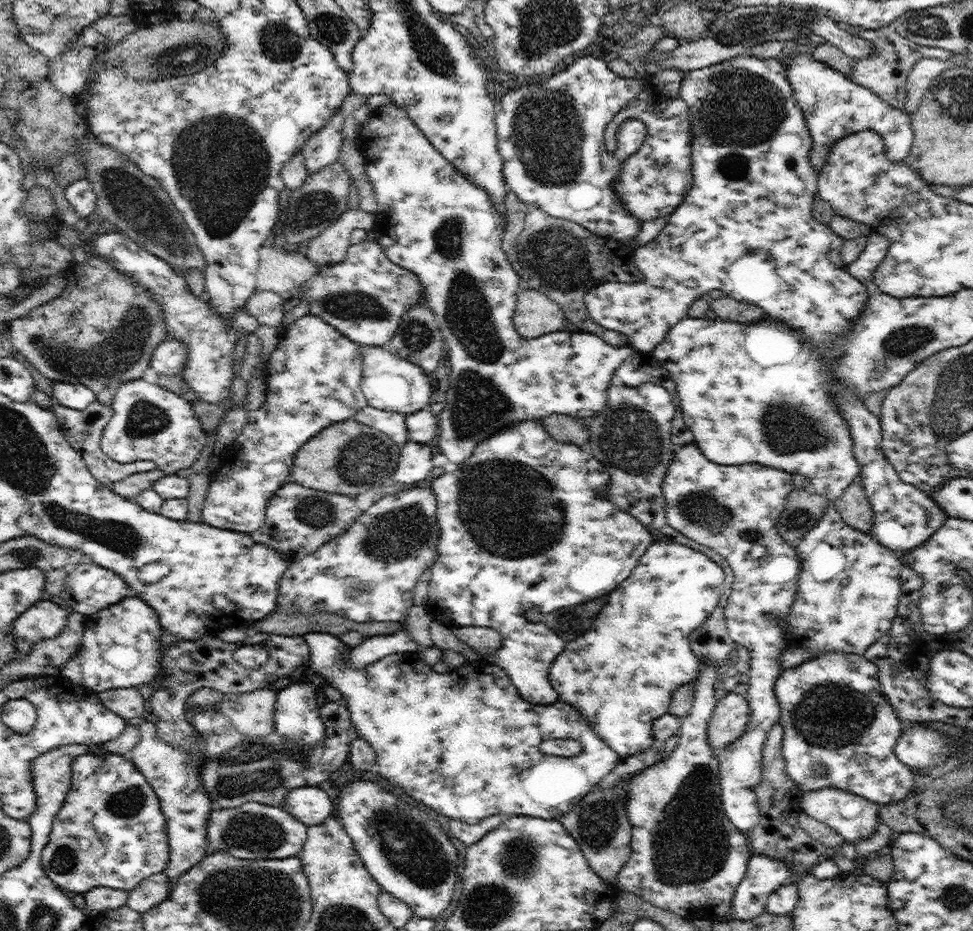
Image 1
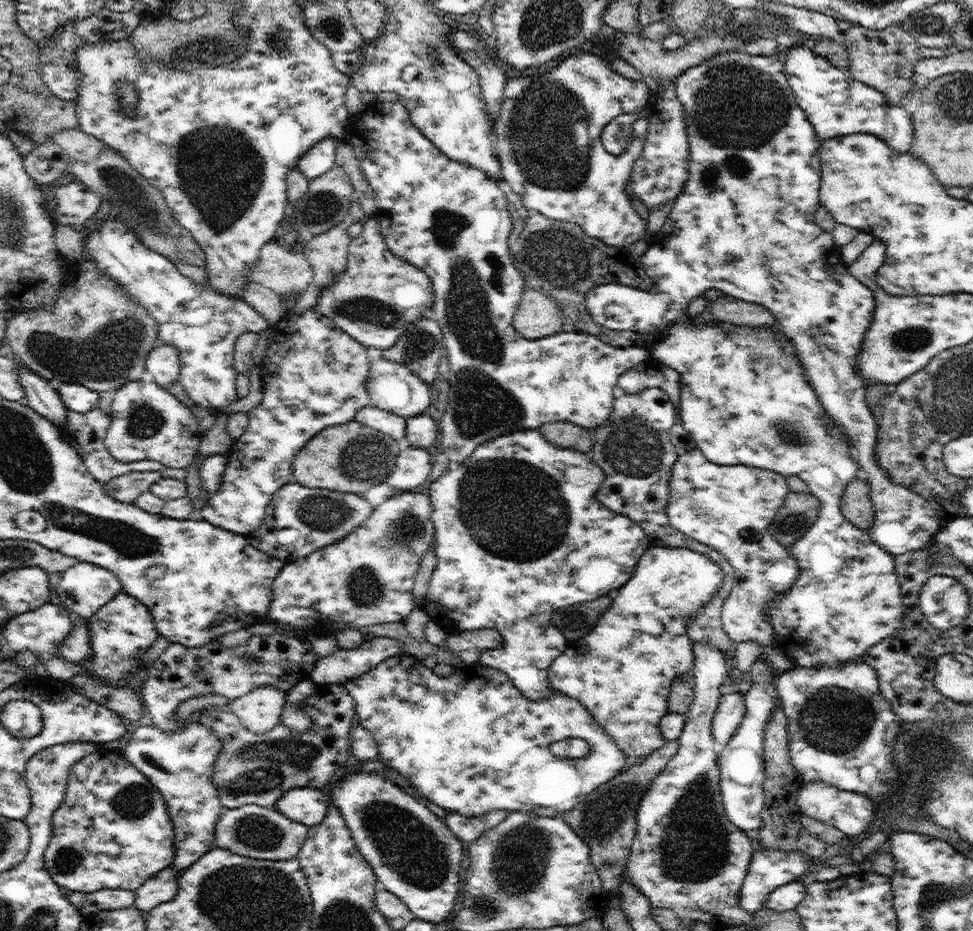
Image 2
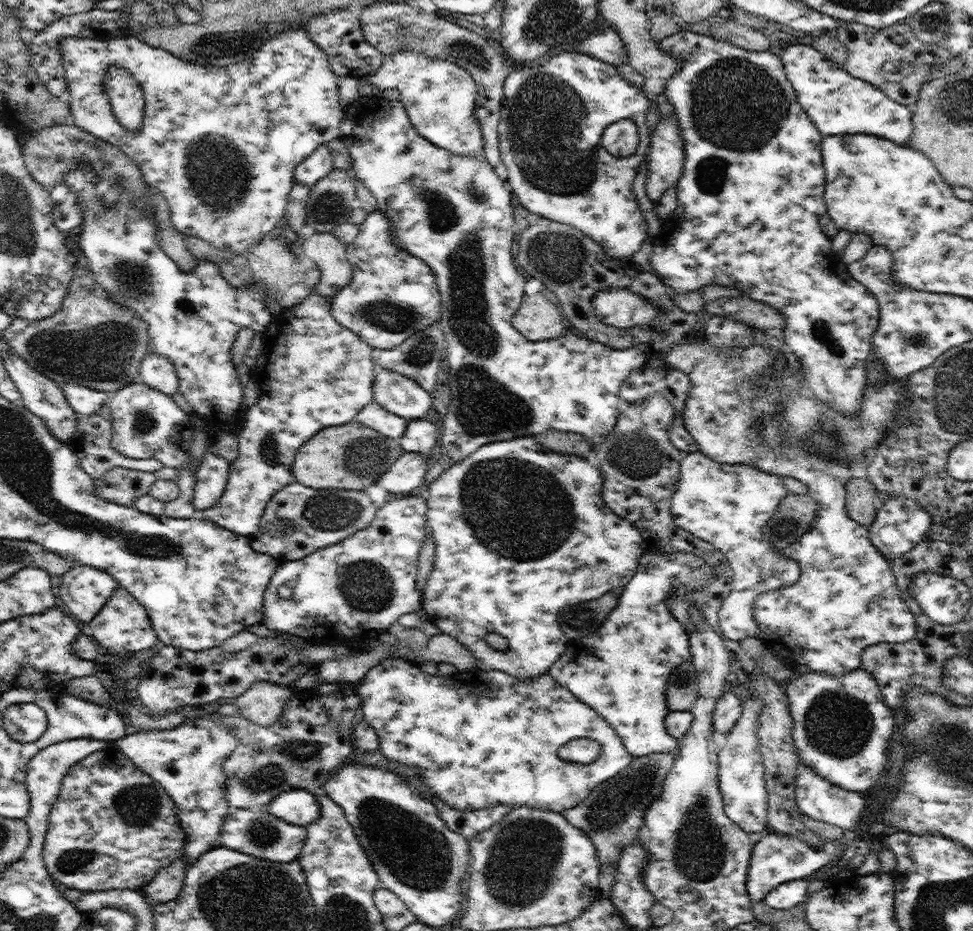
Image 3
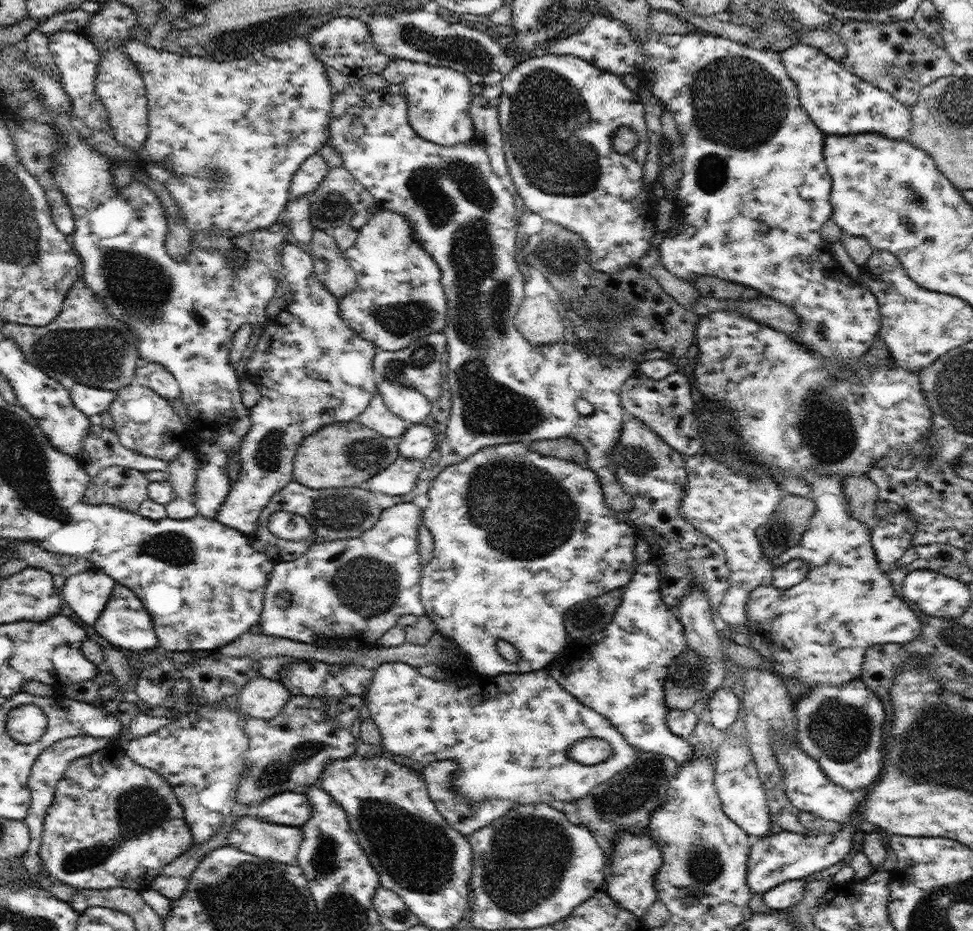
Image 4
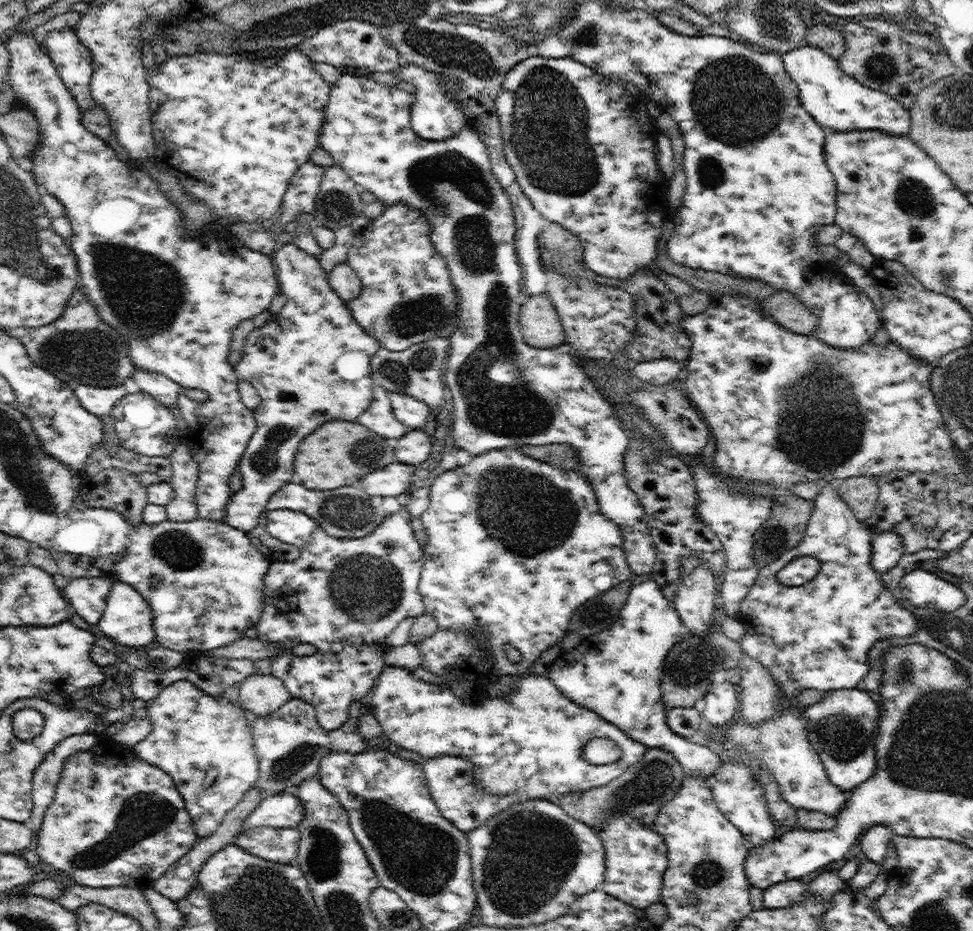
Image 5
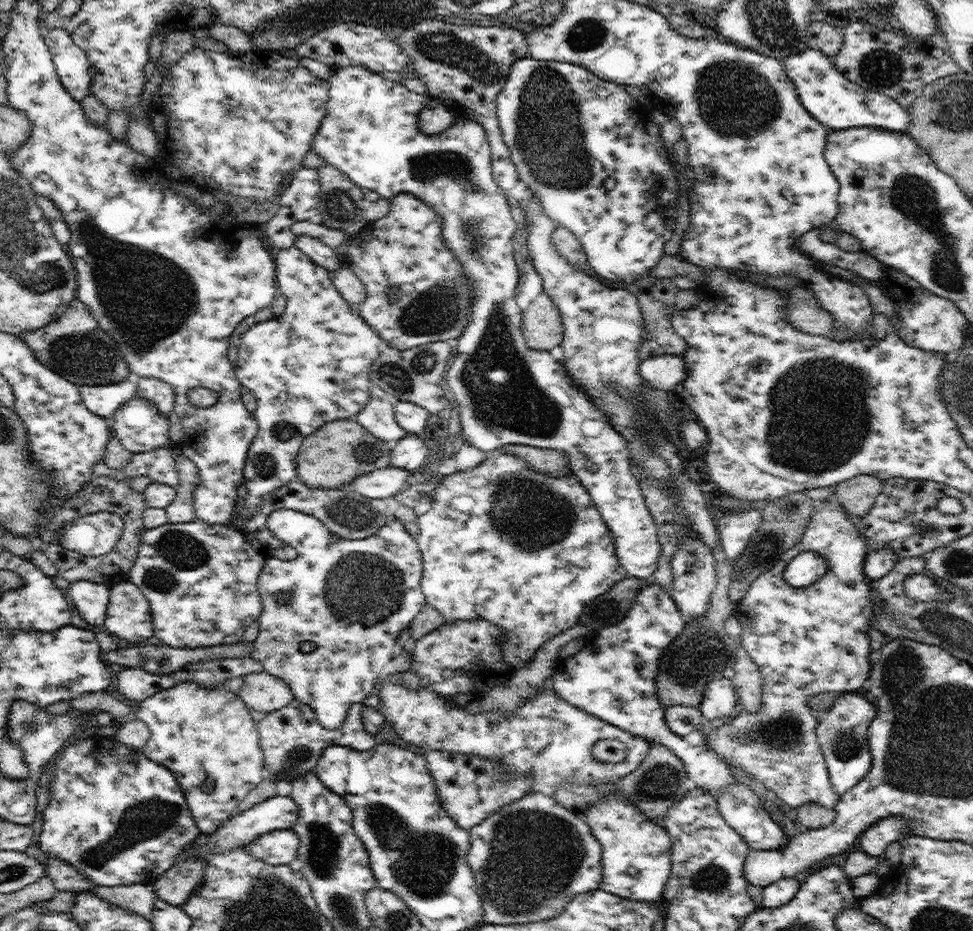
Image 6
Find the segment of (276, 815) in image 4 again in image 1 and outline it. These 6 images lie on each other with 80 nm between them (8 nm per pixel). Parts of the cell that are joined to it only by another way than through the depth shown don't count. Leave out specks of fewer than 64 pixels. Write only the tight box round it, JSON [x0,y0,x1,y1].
[284,786,336,827]

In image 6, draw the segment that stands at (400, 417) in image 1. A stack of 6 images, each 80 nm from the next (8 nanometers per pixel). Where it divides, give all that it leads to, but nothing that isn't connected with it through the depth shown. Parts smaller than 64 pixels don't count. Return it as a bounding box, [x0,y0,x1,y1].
[354,381,408,442]

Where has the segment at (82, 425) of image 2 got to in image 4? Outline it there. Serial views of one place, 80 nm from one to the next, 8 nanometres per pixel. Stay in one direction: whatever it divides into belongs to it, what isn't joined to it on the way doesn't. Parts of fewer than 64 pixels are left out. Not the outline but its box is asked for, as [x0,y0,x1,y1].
[77,419,169,477]

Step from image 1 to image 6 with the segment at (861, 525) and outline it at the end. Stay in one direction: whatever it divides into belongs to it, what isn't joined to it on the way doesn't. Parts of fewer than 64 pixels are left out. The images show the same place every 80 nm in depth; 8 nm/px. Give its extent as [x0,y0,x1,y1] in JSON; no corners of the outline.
[834,475,883,519]

